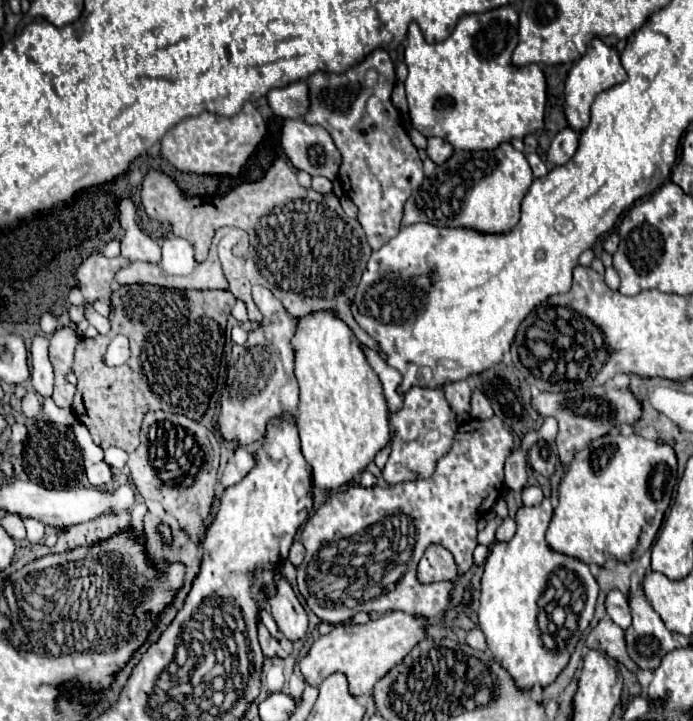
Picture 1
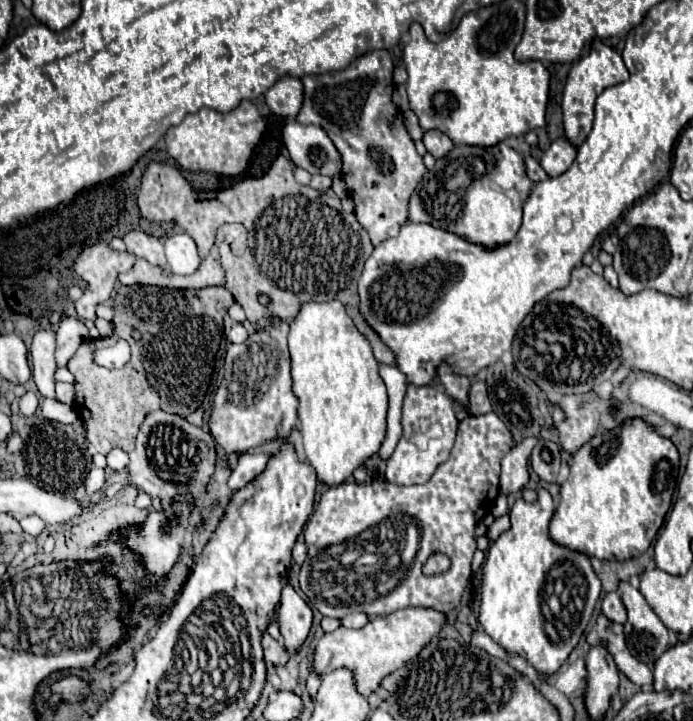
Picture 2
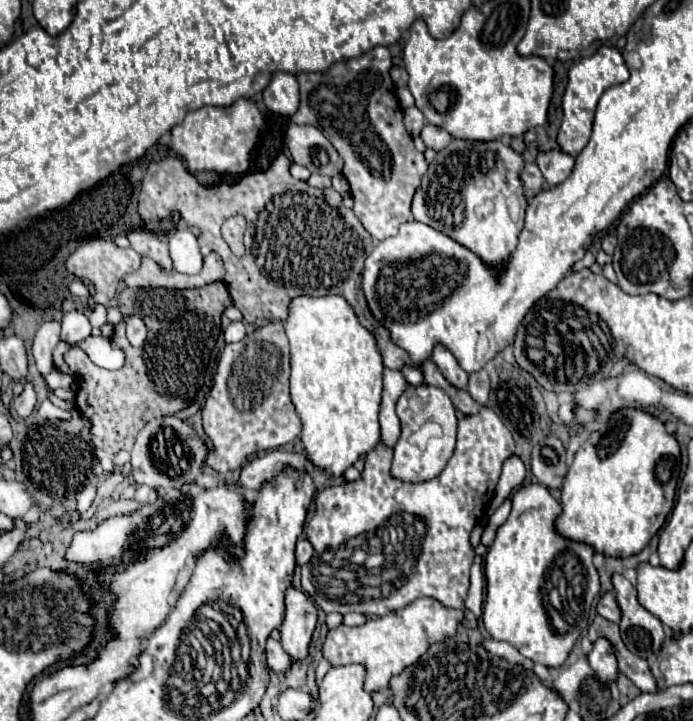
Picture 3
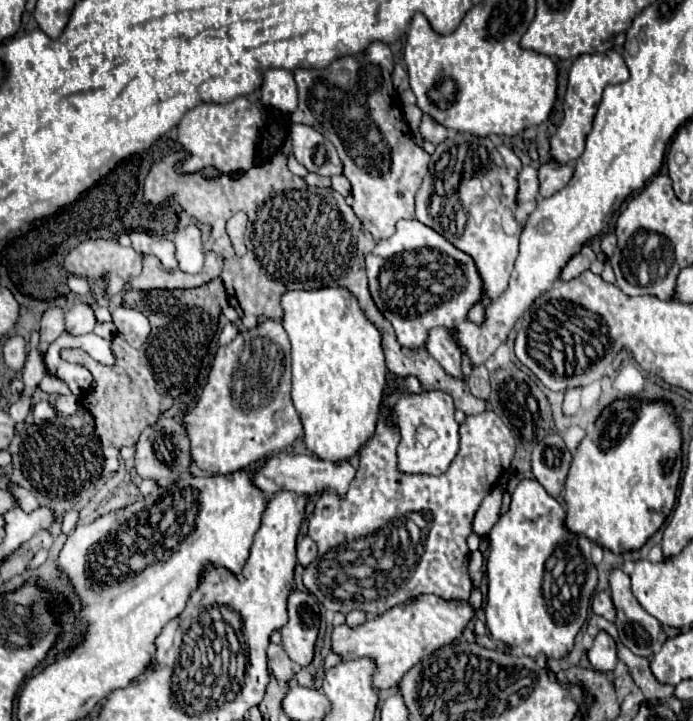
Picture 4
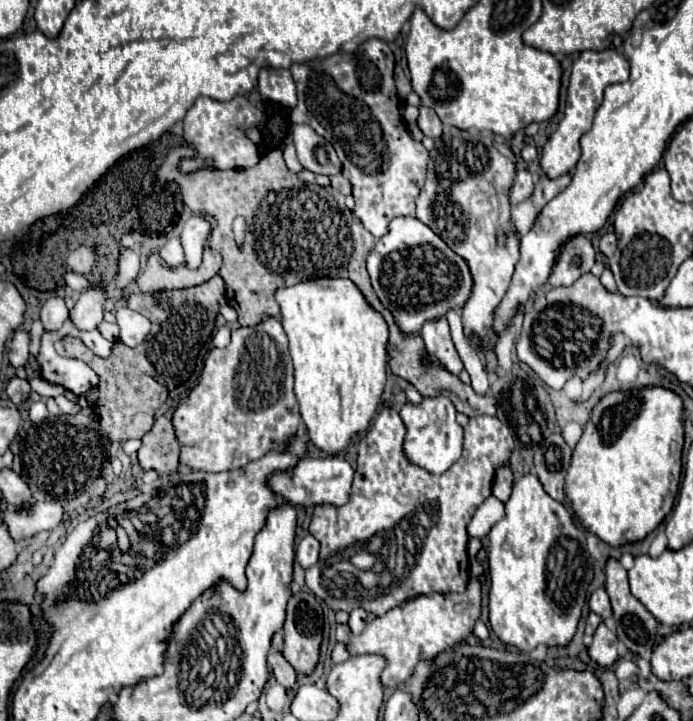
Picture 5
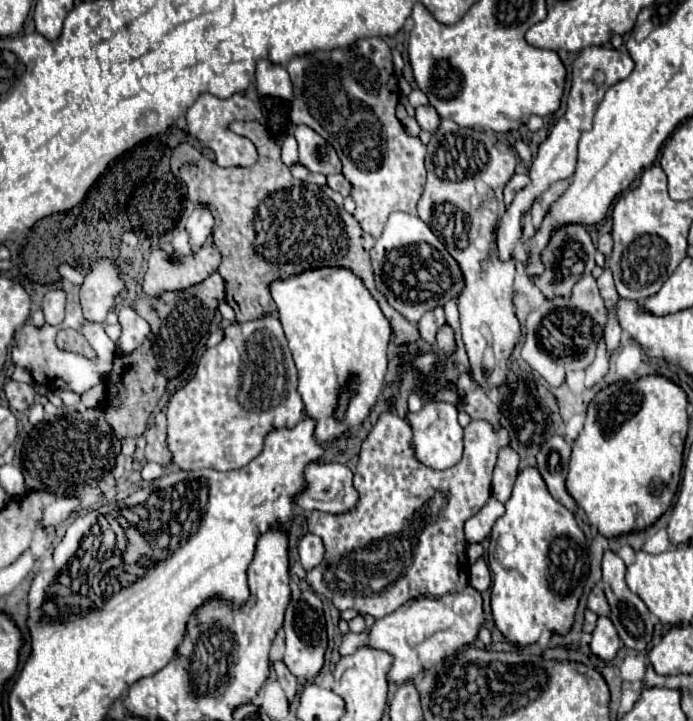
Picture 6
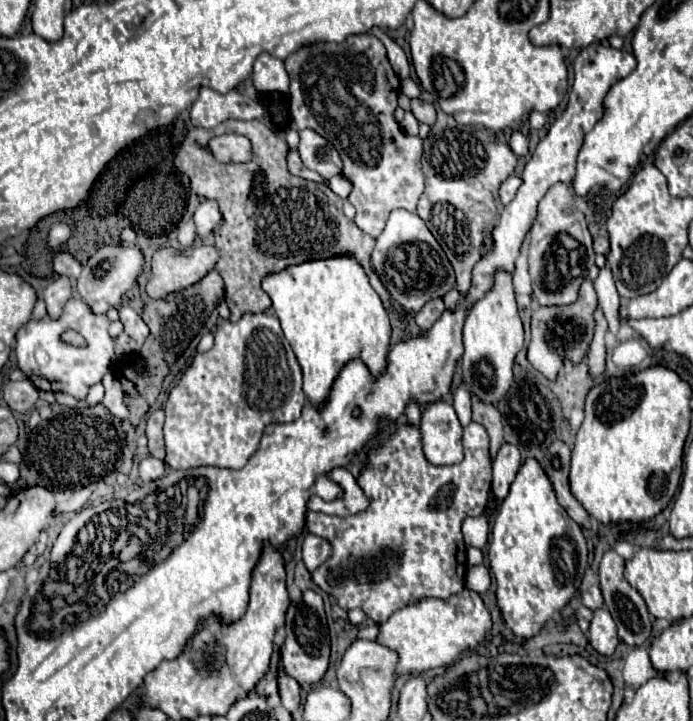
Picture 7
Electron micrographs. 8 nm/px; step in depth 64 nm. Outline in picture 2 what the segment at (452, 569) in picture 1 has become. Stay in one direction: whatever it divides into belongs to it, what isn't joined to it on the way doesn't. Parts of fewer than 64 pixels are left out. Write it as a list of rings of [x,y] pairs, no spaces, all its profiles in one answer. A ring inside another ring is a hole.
[[[436,554],[436,556],[432,556],[432,558],[426,562],[424,572],[426,572],[426,574],[438,574],[438,572],[446,572],[446,568],[450,568],[448,556]]]

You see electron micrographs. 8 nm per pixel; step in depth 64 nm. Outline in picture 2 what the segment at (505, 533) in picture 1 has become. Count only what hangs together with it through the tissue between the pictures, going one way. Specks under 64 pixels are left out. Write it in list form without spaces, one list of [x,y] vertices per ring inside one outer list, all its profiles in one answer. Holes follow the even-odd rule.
[[[508,514],[500,516],[500,518],[494,518],[494,522],[488,526],[488,532],[486,532],[486,538],[490,540],[490,544],[504,532],[510,528],[510,520],[508,520]]]

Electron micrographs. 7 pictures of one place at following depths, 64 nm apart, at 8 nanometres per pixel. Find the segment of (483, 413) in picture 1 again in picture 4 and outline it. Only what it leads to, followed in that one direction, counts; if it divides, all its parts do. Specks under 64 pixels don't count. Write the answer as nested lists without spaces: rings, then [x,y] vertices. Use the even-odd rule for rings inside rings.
[[[484,364],[472,366],[468,386],[476,398],[488,398],[490,396],[490,380],[488,380],[488,370]]]

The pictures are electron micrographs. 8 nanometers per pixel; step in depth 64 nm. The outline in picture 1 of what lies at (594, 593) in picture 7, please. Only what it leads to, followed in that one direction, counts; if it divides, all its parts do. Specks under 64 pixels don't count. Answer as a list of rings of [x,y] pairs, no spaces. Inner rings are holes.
[[[612,590],[606,598],[606,614],[626,630],[630,626],[630,606],[626,594],[622,594],[620,590]]]

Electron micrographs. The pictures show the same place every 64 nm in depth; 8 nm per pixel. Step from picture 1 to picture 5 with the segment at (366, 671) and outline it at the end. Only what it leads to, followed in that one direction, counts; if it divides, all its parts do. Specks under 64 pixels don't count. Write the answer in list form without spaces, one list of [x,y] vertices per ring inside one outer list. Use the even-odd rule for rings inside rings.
[[[474,568],[470,584],[462,594],[432,594],[418,596],[392,608],[384,616],[374,618],[360,636],[354,636],[348,624],[338,624],[336,640],[346,642],[350,654],[382,654],[388,664],[382,672],[382,684],[390,688],[404,686],[420,660],[434,660],[444,650],[460,644],[468,634],[472,634],[476,620],[480,618],[480,584],[476,582],[478,568]]]

